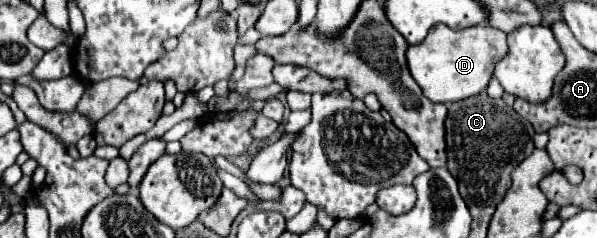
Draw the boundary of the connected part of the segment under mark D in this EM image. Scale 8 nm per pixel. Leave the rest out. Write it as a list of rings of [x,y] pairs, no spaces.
[[[445,24],[433,26],[421,44],[409,46],[407,62],[415,82],[431,102],[457,102],[479,94],[493,78],[495,64],[505,58],[507,36],[493,26],[473,26],[465,30],[449,30]]]

